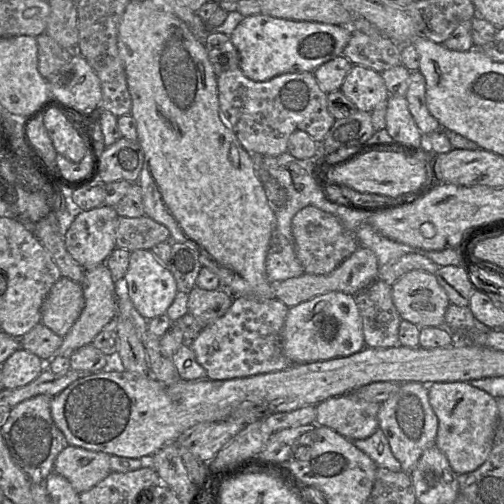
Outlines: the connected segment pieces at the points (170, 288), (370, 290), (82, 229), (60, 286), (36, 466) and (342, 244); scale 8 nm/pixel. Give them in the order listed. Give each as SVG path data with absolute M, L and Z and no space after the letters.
M139 249L130 253L127 272L116 289L116 297L128 294L137 312L146 320L166 313L178 292L176 281L167 266L161 263L151 250Z
M376 279L354 299L362 318L366 347L392 348L399 345L399 325L402 321L392 300L392 286Z
M107 205L76 212L64 240L68 253L84 270L104 264L116 248L118 218L115 209Z
M62 277L52 286L41 307L41 323L64 337L84 307L81 284Z
M37 395L26 399L13 408L1 425L1 434L15 464L33 483L44 483L53 472L54 461L58 454L68 446L61 430L55 425L50 411L54 396Z
M314 206L298 211L292 219L291 229L296 257L307 274L331 273L358 248L356 237L335 216Z

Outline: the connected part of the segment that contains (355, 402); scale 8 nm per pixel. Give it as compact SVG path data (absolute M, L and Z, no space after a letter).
M353 393L332 397L316 405L315 423L331 428L350 441L363 440L370 437L379 428L377 415L380 405L364 401Z

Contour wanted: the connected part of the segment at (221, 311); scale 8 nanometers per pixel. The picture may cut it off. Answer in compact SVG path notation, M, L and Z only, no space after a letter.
M194 287L188 294L188 313L204 328L222 317L233 303L226 290L203 290Z

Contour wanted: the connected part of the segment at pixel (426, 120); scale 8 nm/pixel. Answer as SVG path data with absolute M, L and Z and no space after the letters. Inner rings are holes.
M418 70L411 72L405 99L418 129L423 135L428 135L442 128L427 108L425 91L426 83L423 75Z

